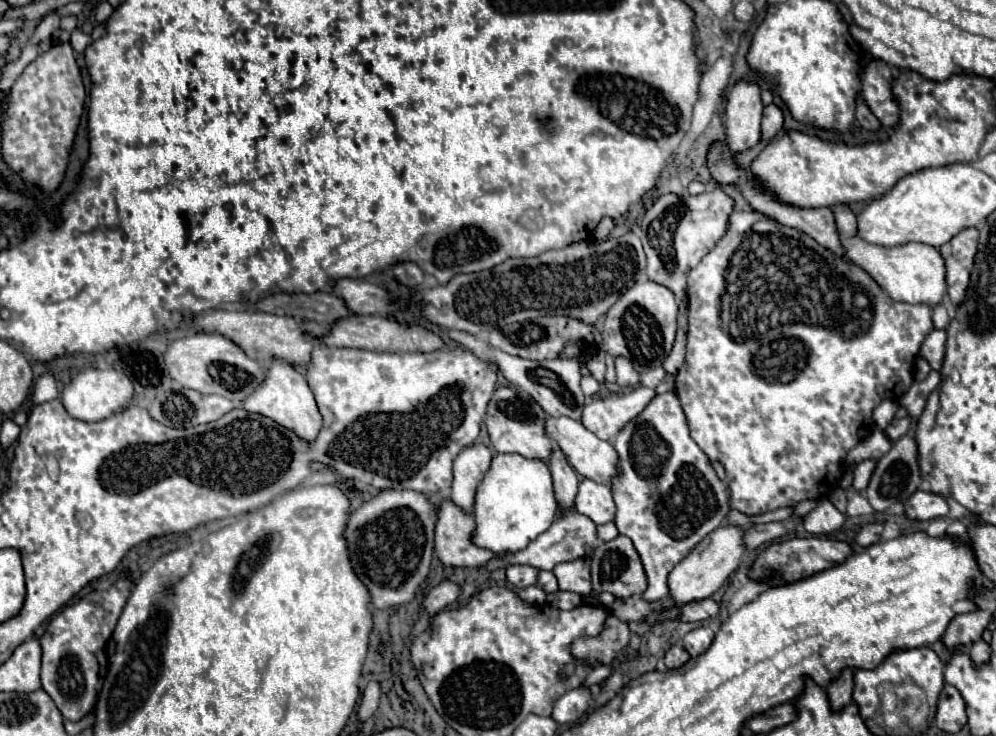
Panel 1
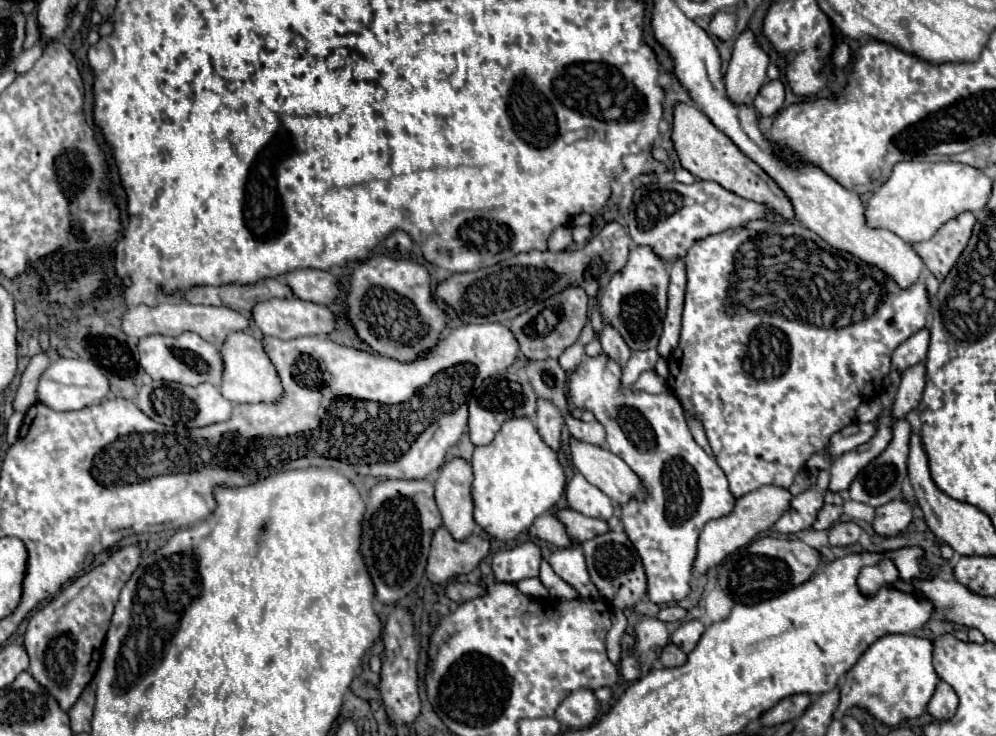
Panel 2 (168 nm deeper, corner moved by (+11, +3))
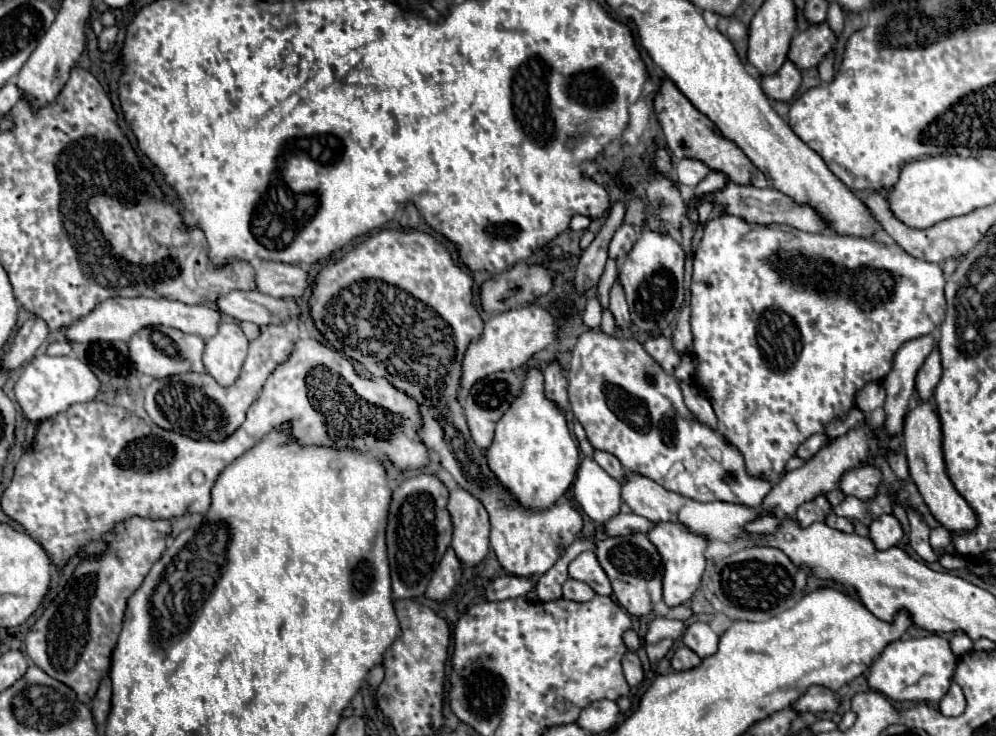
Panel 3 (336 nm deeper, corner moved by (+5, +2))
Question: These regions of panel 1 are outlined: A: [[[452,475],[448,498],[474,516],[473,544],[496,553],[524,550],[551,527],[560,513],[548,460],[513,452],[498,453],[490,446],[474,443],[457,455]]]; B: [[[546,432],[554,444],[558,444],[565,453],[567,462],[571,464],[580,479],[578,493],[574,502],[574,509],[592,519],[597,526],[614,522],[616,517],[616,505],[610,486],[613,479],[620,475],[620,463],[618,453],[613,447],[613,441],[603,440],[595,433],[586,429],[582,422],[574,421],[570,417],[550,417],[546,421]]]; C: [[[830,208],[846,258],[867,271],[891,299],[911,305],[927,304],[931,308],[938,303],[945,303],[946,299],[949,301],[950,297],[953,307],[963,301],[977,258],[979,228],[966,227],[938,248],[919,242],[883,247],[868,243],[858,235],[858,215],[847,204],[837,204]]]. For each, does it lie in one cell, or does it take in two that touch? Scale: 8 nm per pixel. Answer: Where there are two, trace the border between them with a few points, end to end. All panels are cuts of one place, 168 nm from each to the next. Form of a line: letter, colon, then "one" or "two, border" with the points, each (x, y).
A: two, border (494, 452), (488, 469), (475, 488), (473, 514)
B: two, border (581, 478), (590, 478), (609, 486)
C: two, border (938, 248), (938, 253), (944, 263), (945, 295), (947, 298)

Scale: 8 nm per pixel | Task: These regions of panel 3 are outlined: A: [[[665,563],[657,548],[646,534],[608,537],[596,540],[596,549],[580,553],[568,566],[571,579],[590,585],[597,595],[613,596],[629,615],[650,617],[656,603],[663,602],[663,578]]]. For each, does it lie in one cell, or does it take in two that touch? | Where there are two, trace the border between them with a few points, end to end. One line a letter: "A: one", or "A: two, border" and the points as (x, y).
A: two, border (594, 550), (597, 561), (610, 581), (613, 595)

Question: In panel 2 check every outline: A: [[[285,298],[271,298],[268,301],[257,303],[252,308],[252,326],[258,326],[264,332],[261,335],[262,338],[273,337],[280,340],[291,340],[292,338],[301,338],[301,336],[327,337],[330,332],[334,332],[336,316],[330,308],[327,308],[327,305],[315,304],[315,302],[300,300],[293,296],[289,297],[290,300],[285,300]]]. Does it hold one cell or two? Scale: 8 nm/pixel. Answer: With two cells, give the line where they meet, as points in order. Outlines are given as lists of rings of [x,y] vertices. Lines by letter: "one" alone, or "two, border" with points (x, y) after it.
A: one

